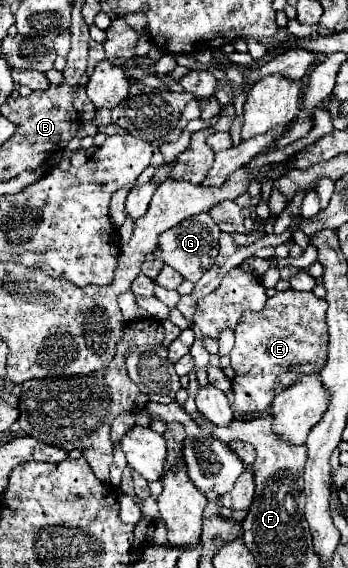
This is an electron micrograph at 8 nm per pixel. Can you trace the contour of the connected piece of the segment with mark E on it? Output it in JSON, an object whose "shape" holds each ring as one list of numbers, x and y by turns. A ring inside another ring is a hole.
{"shape":[[282,290,276,292,260,312,244,312,240,324,234,330,236,344,230,352,232,368,236,372,232,380,232,398,238,414,256,414,266,412,274,400,274,396,288,386,296,384,304,376,320,374,320,368,326,364,328,354,328,326,326,326,326,302,316,298,314,292,298,292,298,290]]}

